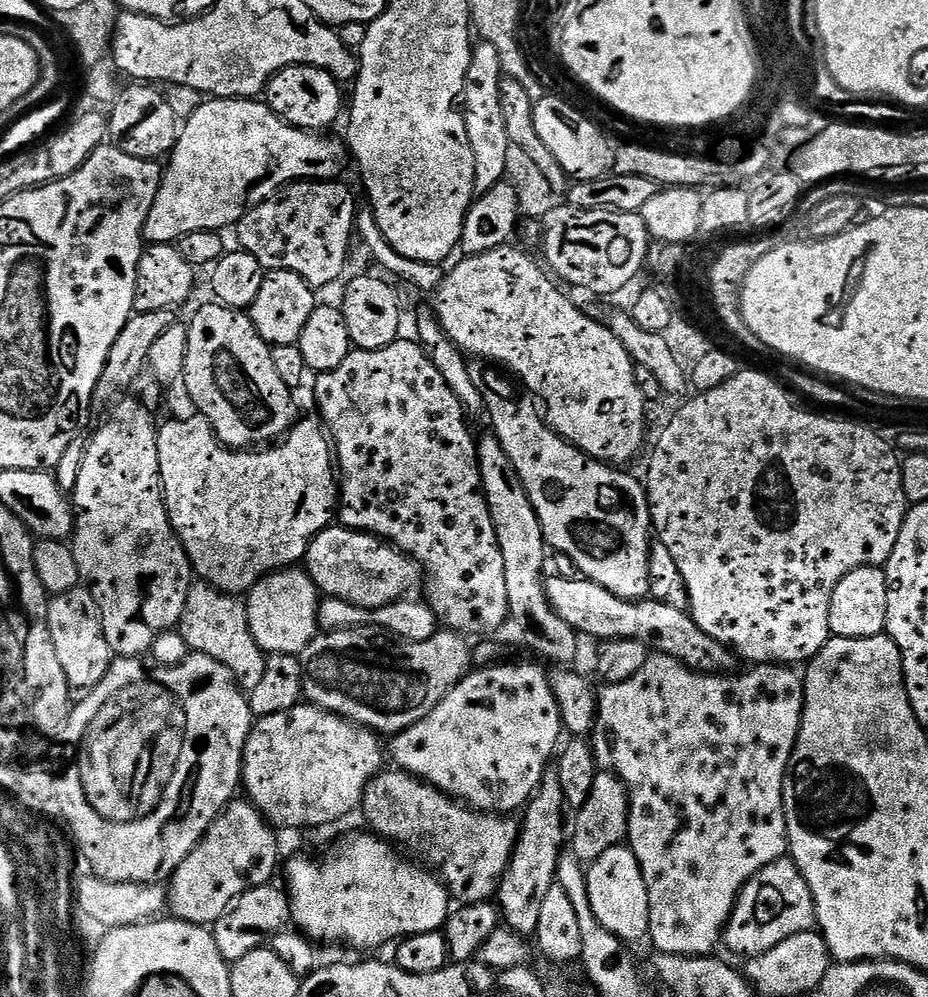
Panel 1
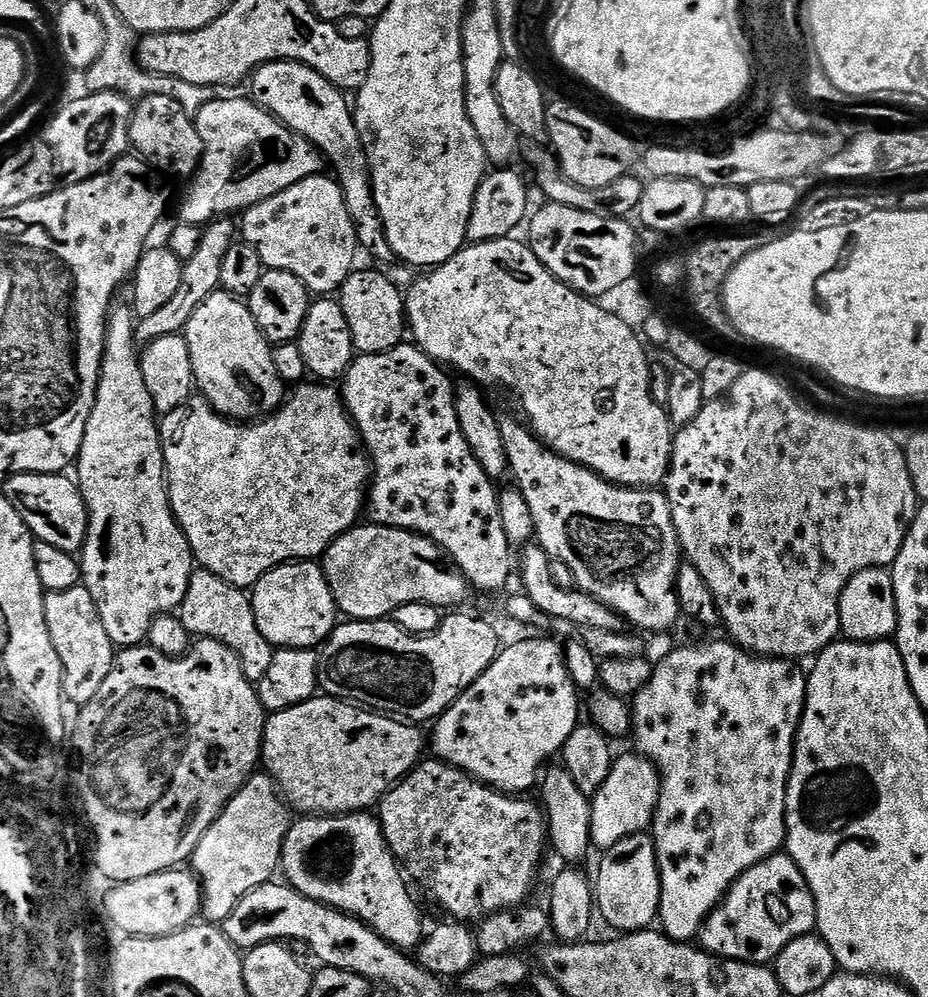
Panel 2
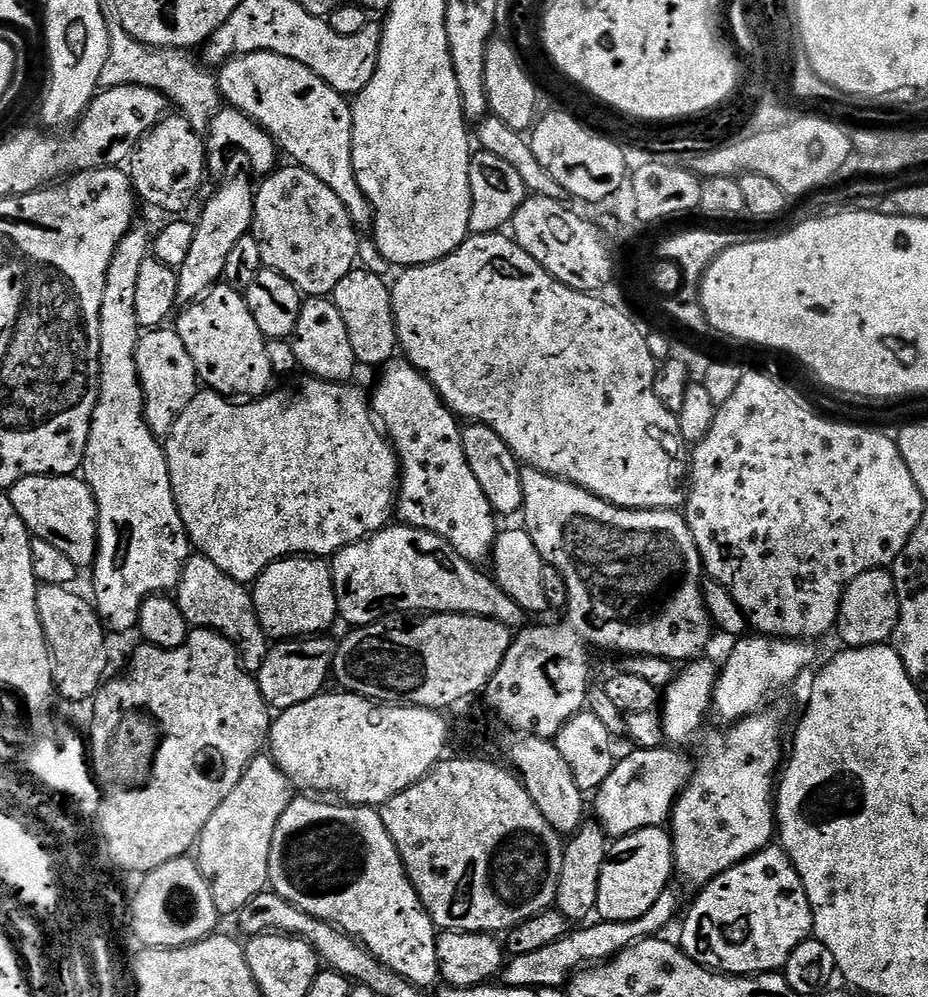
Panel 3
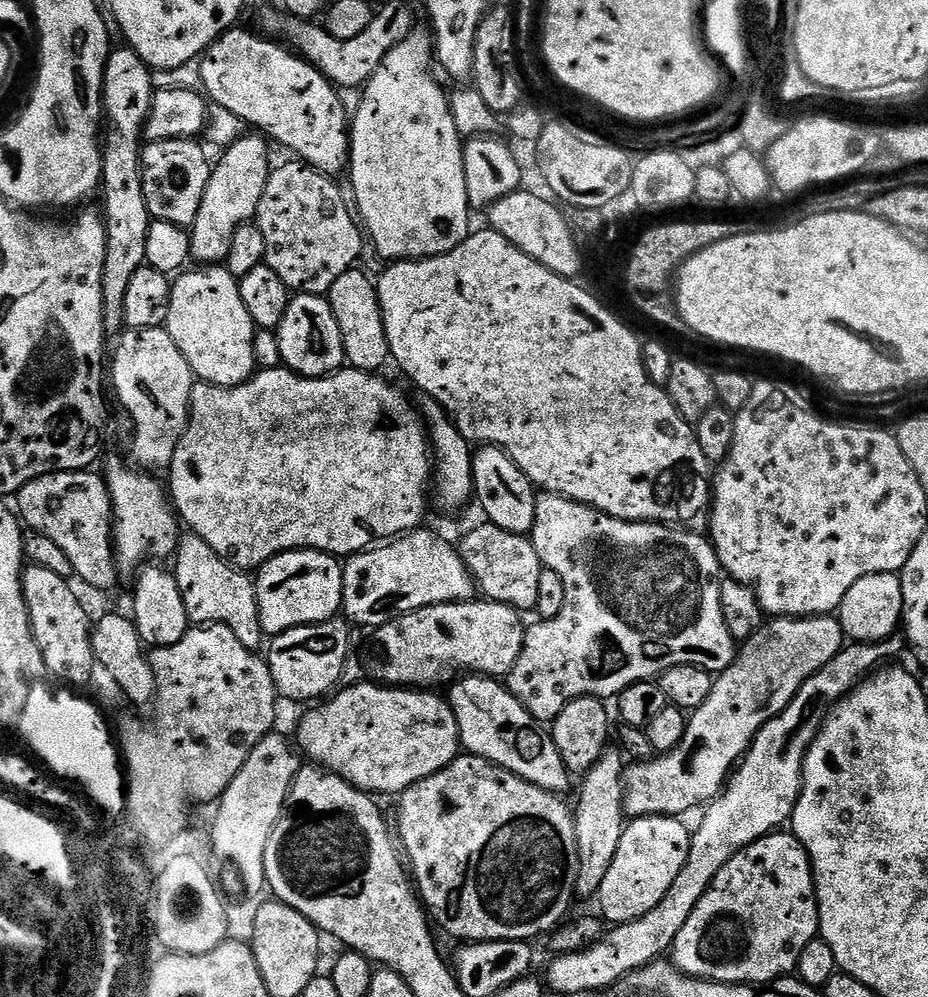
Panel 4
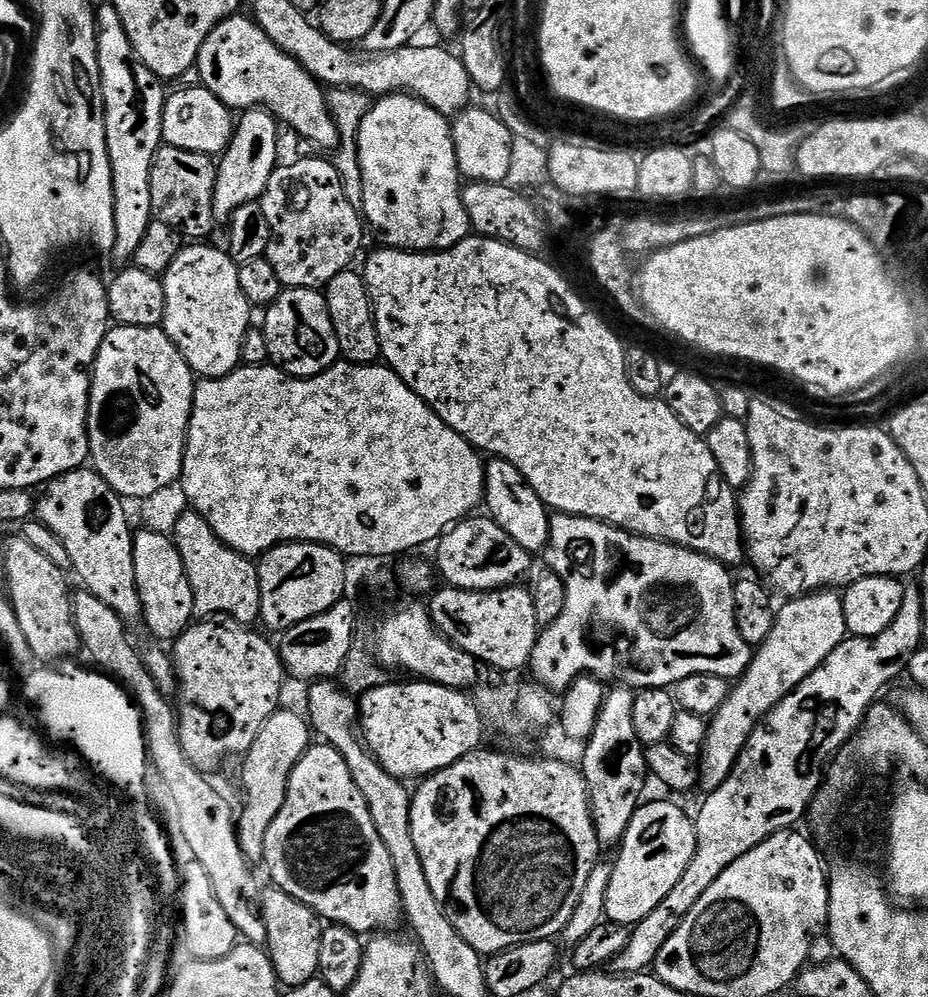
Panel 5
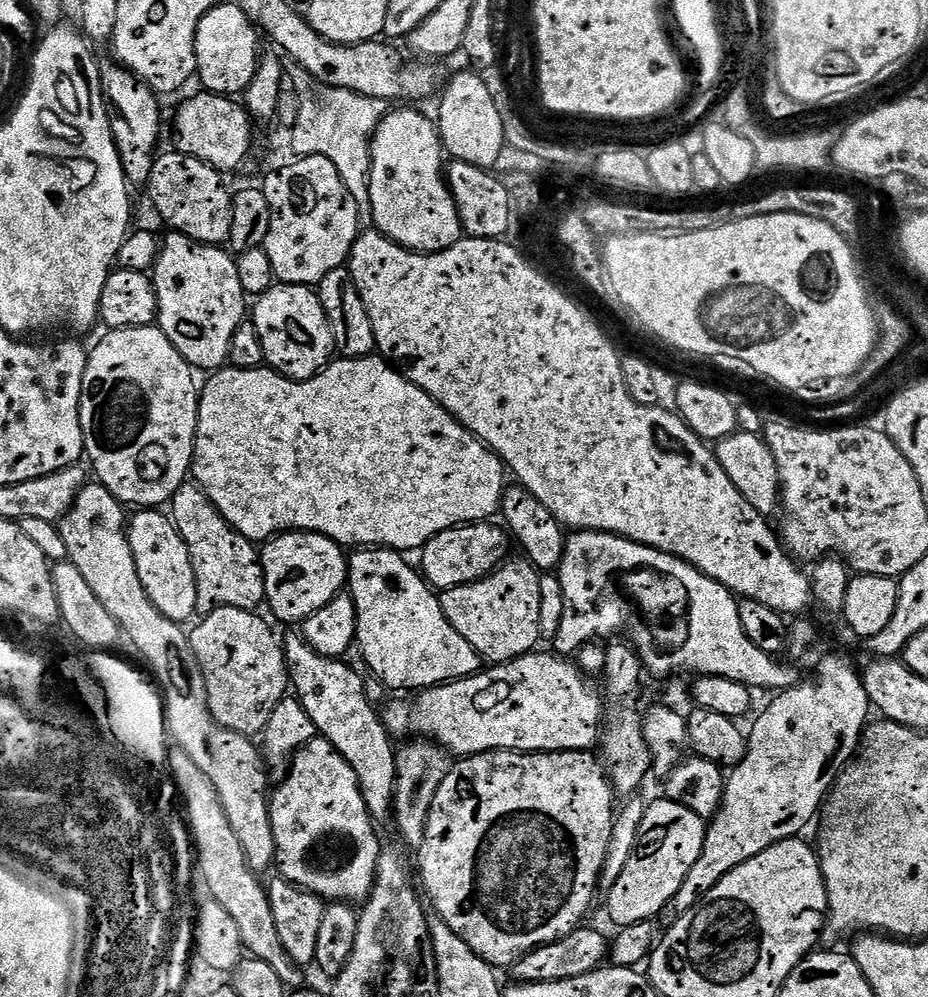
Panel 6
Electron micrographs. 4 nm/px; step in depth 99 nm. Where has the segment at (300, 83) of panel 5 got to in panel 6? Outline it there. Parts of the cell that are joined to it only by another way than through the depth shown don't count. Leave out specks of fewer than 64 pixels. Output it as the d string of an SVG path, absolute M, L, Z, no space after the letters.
M221 2L204 15L196 31L196 76L207 91L236 98L250 86L262 55L256 32L257 25L234 2Z

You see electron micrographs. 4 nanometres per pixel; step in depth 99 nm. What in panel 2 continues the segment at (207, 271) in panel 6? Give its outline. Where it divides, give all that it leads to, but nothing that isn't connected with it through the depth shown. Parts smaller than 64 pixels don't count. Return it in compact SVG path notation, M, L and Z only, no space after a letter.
M217 290L194 310L182 333L190 350L195 387L221 416L237 422L255 422L271 416L286 399L286 385L274 370L273 345L258 330L254 314L241 297Z

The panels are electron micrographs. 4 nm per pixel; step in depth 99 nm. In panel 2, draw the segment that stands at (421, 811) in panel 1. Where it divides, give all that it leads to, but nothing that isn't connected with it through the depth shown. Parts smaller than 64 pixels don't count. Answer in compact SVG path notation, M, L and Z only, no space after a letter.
M435 758L421 759L381 798L378 819L396 863L456 922L479 922L504 908L523 905L536 880L544 848L546 850L545 817L536 804L532 805L528 798L498 792L472 779L461 768L451 768Z

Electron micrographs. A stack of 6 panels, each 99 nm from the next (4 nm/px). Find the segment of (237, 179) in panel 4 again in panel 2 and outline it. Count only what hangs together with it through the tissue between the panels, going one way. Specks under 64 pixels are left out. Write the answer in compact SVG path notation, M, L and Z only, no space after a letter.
M228 218L214 220L201 231L198 250L194 250L194 258L183 261L182 286L178 286L174 298L170 298L170 302L166 302L162 310L150 314L150 318L139 318L136 325L137 345L147 346L158 338L183 333L194 310L198 310L198 306L202 306L202 302L206 302L206 298L210 298L210 294L214 294L220 288L222 258L226 258L226 250L230 250L230 246L234 243L235 236L232 235L237 235L238 232L237 225L231 224L232 222Z

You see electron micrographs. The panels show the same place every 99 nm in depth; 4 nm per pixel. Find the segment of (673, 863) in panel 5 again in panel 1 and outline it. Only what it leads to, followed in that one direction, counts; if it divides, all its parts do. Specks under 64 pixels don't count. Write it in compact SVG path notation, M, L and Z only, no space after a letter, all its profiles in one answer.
M617 846L606 850L587 869L590 906L594 906L594 918L606 926L610 934L620 940L644 940L650 926L650 894L642 866L631 847Z

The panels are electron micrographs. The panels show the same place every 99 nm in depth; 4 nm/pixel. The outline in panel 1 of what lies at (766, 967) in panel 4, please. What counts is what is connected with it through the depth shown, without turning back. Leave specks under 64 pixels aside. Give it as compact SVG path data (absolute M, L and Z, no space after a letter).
M785 858L766 866L741 890L723 941L730 951L737 952L743 958L751 958L766 954L766 950L774 950L778 942L786 942L786 938L794 934L811 932L816 927L816 900L810 886L798 866Z

